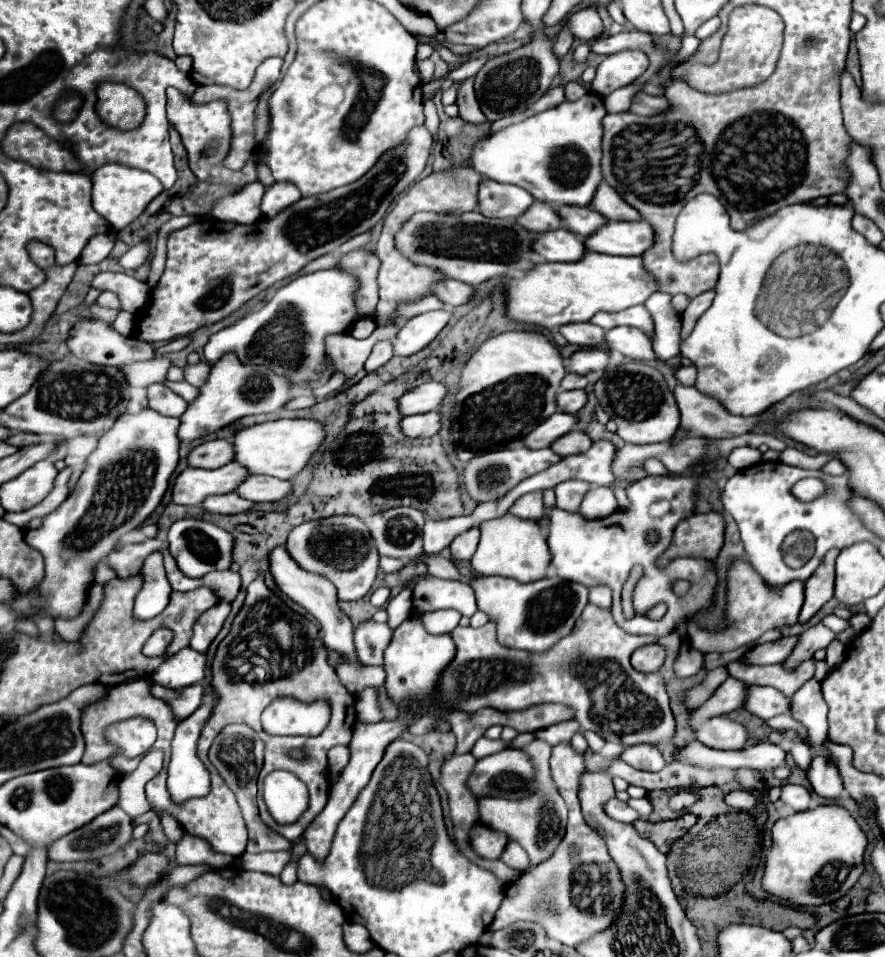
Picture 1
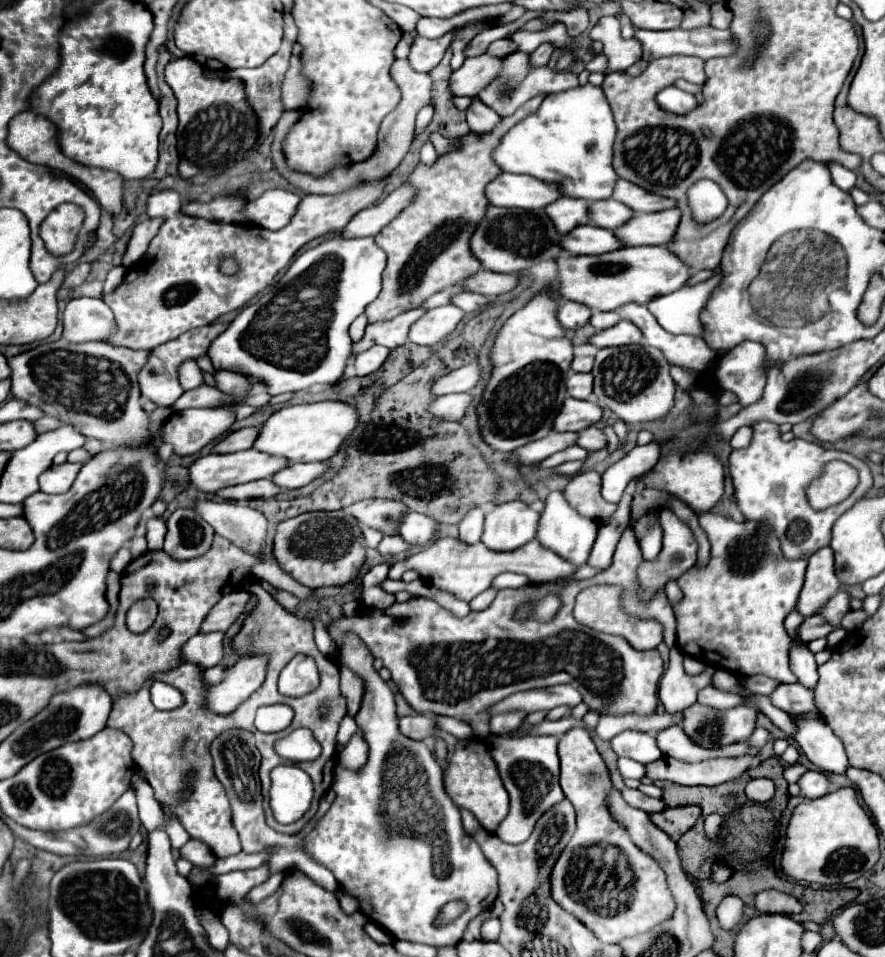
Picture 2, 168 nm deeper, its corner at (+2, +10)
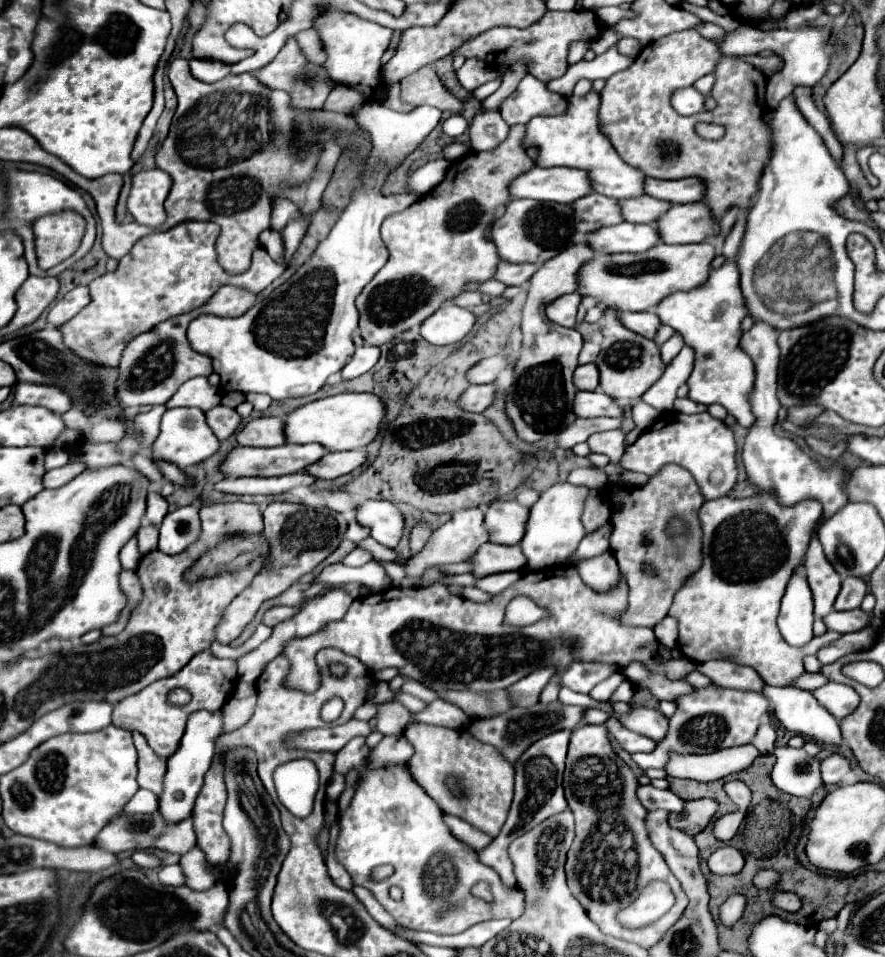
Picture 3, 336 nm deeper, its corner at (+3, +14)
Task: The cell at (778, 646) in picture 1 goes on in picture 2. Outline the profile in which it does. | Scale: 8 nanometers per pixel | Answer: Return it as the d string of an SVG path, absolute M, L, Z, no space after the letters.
M816 614L816 616L812 616L812 618L806 618L804 620L804 624L800 626L800 638L802 640L816 640L816 638L826 638L832 630L834 630L836 626L832 626L832 624L826 624L826 620L820 616L820 614Z

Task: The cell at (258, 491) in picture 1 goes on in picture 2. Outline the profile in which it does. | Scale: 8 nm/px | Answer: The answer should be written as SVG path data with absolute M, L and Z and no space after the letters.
M310 462L310 464L290 464L282 472L278 472L272 480L282 488L302 488L316 478L322 478L330 466L326 462Z

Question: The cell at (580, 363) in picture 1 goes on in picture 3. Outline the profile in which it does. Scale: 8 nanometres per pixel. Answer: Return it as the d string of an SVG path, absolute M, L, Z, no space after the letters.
M621 312L619 320L627 330L645 338L655 338L657 328L661 326L661 320L651 312Z

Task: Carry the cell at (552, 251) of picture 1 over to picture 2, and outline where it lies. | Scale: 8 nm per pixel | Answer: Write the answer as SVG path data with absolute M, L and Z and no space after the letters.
M586 224L562 236L562 248L570 250L572 254L596 254L598 256L602 252L614 252L618 248L624 248L624 244L618 240L614 230Z

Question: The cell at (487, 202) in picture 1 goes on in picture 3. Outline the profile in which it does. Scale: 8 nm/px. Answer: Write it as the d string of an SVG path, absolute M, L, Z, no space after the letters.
M533 166L509 184L511 198L533 198L559 204L569 204L589 194L589 190L589 178L577 168Z

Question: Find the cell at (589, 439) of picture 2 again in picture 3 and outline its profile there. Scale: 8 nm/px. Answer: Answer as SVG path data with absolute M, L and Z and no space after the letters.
M617 428L617 430L607 430L607 432L597 432L593 436L589 436L587 444L593 452L601 452L607 454L611 458L611 464L615 464L617 468L621 468L621 458L625 452L625 434Z

